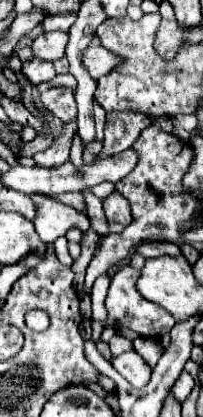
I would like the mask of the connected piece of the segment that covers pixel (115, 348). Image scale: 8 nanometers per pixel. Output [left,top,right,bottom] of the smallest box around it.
[109,336,133,356]

